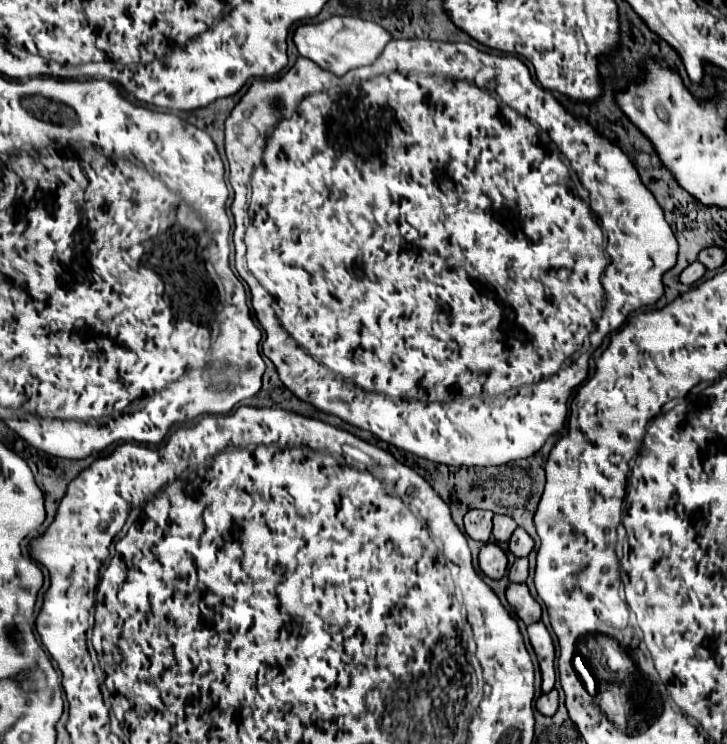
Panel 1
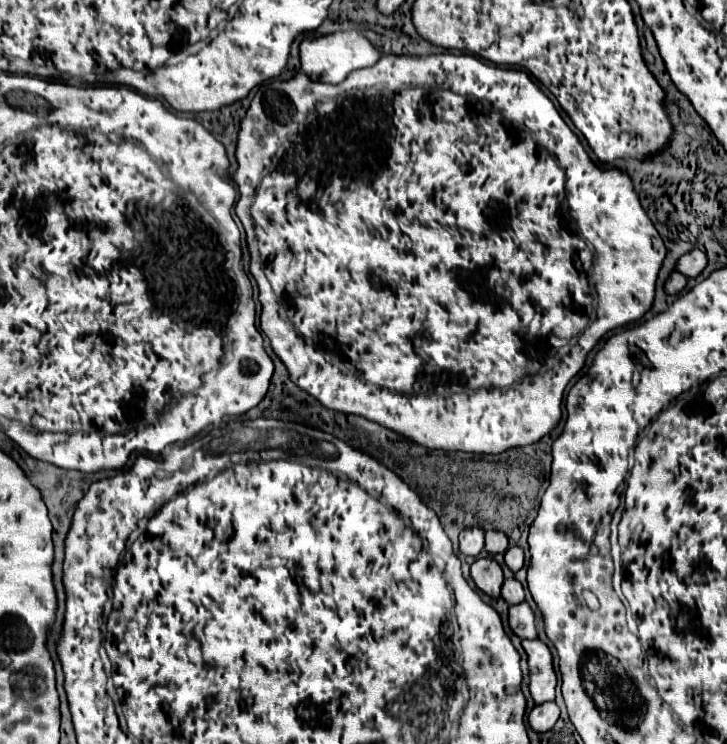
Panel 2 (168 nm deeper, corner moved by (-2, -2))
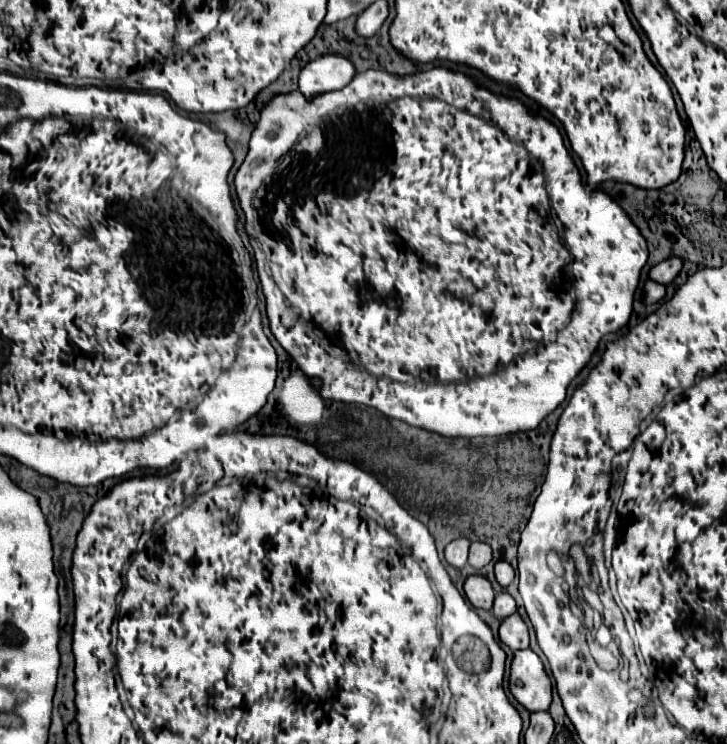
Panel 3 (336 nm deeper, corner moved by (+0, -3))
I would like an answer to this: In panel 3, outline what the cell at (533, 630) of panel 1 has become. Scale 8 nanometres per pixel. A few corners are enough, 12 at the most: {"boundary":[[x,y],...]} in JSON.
{"boundary":[[532,649],[516,651],[510,693],[548,711],[552,683]]}

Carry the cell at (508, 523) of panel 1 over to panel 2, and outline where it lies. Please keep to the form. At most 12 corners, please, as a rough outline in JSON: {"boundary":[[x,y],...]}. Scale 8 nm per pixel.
{"boundary":[[498,530],[486,532],[486,552],[506,552],[508,536]]}

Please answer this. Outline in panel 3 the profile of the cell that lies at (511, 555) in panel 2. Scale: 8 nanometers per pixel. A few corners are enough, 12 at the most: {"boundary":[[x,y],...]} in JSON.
{"boundary":[[498,561],[494,575],[500,587],[508,587],[514,569],[506,561]]}

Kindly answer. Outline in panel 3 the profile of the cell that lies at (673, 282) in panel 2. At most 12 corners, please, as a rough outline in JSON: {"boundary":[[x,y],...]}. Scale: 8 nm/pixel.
{"boundary":[[654,281],[644,283],[644,303],[658,303],[666,287]]}

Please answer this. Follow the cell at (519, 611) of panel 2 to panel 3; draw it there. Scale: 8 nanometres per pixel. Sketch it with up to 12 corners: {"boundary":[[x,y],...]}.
{"boundary":[[518,613],[500,625],[500,641],[512,651],[528,649],[528,629]]}

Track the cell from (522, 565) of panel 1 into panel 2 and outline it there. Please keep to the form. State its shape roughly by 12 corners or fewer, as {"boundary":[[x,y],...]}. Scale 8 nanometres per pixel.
{"boundary":[[508,578],[502,596],[508,604],[524,600],[524,588],[516,578]]}

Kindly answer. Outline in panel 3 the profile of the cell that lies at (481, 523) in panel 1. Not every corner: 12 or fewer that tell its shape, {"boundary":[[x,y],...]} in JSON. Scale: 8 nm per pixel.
{"boundary":[[454,539],[444,549],[446,559],[454,569],[466,565],[470,541]]}

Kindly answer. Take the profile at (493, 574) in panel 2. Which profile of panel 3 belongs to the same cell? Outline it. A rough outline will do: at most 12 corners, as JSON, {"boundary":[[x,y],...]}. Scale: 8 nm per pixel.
{"boundary":[[470,575],[464,595],[476,609],[492,609],[492,585]]}

